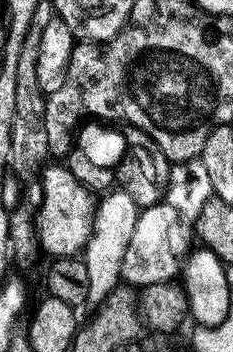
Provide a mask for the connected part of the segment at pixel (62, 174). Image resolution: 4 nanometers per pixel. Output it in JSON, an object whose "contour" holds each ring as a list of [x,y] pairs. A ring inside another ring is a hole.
{"contour":[[[66,166],[49,168],[47,167],[40,176],[42,202],[36,212],[38,242],[41,251],[51,252],[51,257],[78,256],[85,249],[94,230],[96,200],[91,189]]]}

